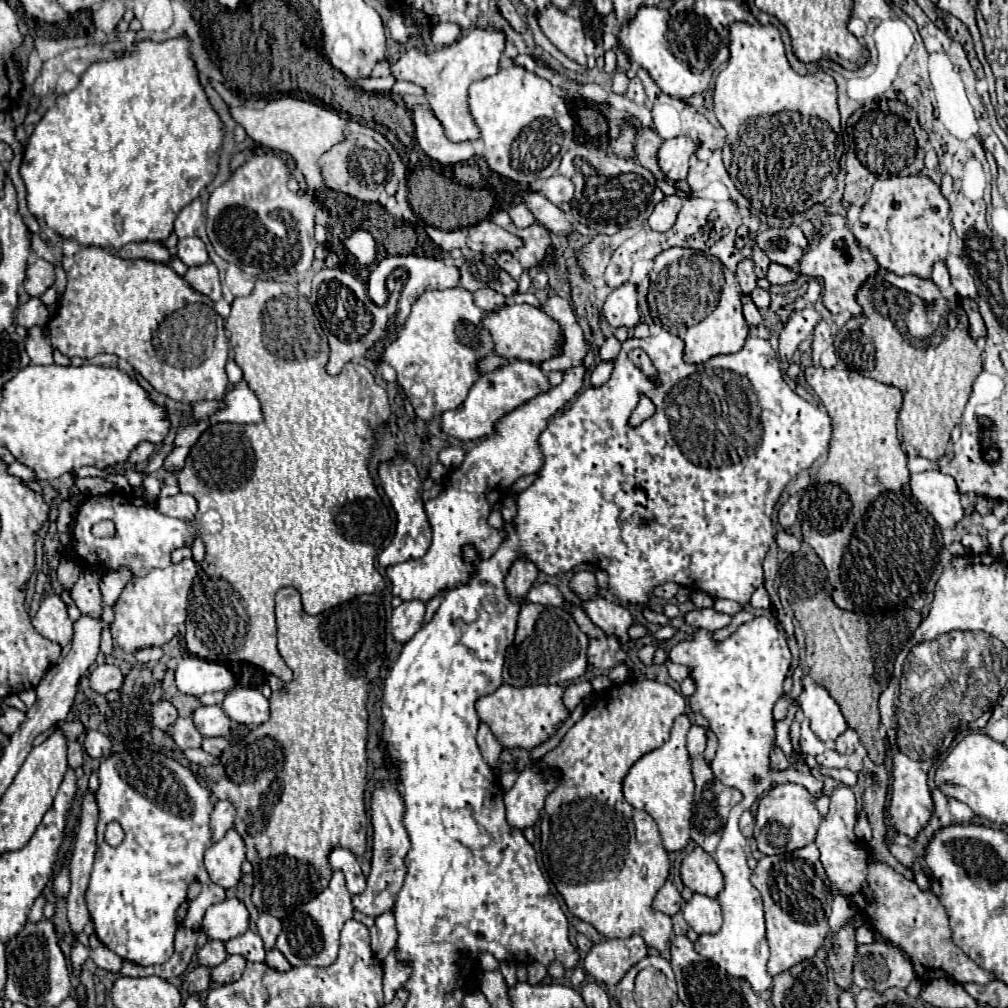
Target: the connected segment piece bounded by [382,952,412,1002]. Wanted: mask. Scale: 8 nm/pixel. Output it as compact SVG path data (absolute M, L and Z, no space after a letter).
M390 952L384 962L382 962L383 968L383 993L384 1000L390 1002L396 994L396 988L400 988L402 984L405 984L412 972L412 968L406 964L398 964L394 952Z

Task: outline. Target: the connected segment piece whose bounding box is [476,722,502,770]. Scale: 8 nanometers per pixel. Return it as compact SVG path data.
M480 722L478 734L476 734L476 742L478 742L478 748L480 748L482 756L486 758L486 762L496 770L502 746L500 746L500 742L494 738L494 734L490 732L490 728L484 722Z

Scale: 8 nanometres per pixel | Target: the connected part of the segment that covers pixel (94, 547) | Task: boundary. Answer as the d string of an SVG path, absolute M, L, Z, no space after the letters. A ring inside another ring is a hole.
M104 494L88 496L86 502L76 512L76 524L72 530L72 554L82 552L80 562L90 568L116 570L120 566L130 566L134 576L146 576L152 568L166 568L170 564L170 552L180 546L190 546L196 538L196 530L190 522L164 516L156 506L144 502L134 494ZM102 520L114 520L114 538L96 538L92 526Z

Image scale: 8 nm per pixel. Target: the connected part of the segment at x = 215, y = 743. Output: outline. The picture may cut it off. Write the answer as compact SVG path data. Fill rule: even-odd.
M204 738L202 742L202 750L214 756L220 756L228 746L230 746L228 738Z

